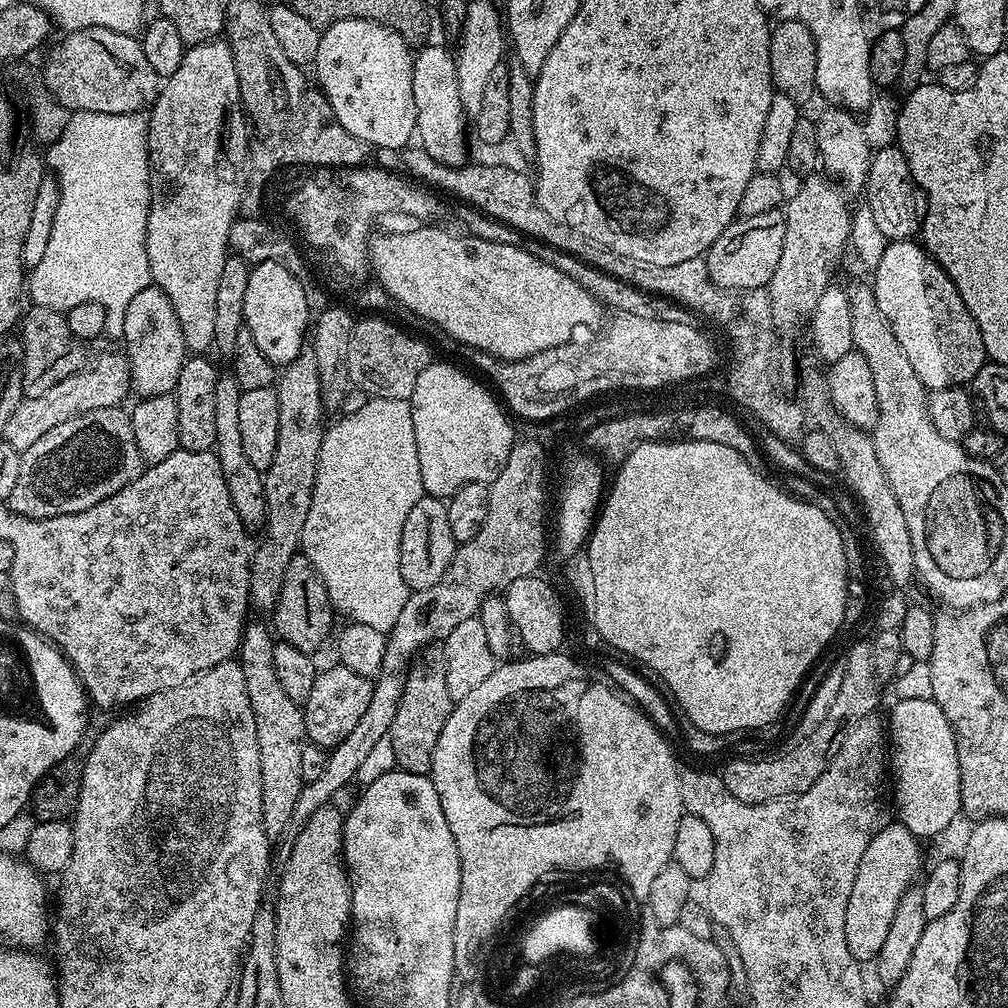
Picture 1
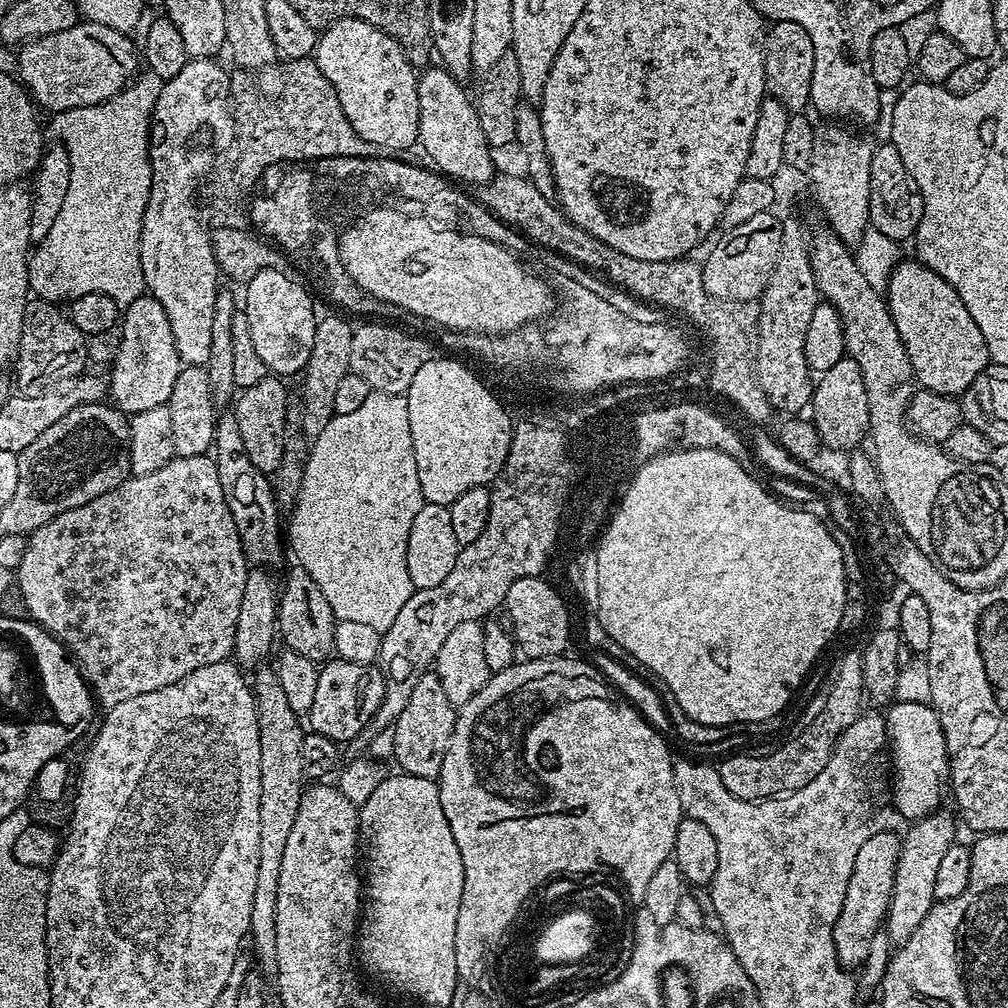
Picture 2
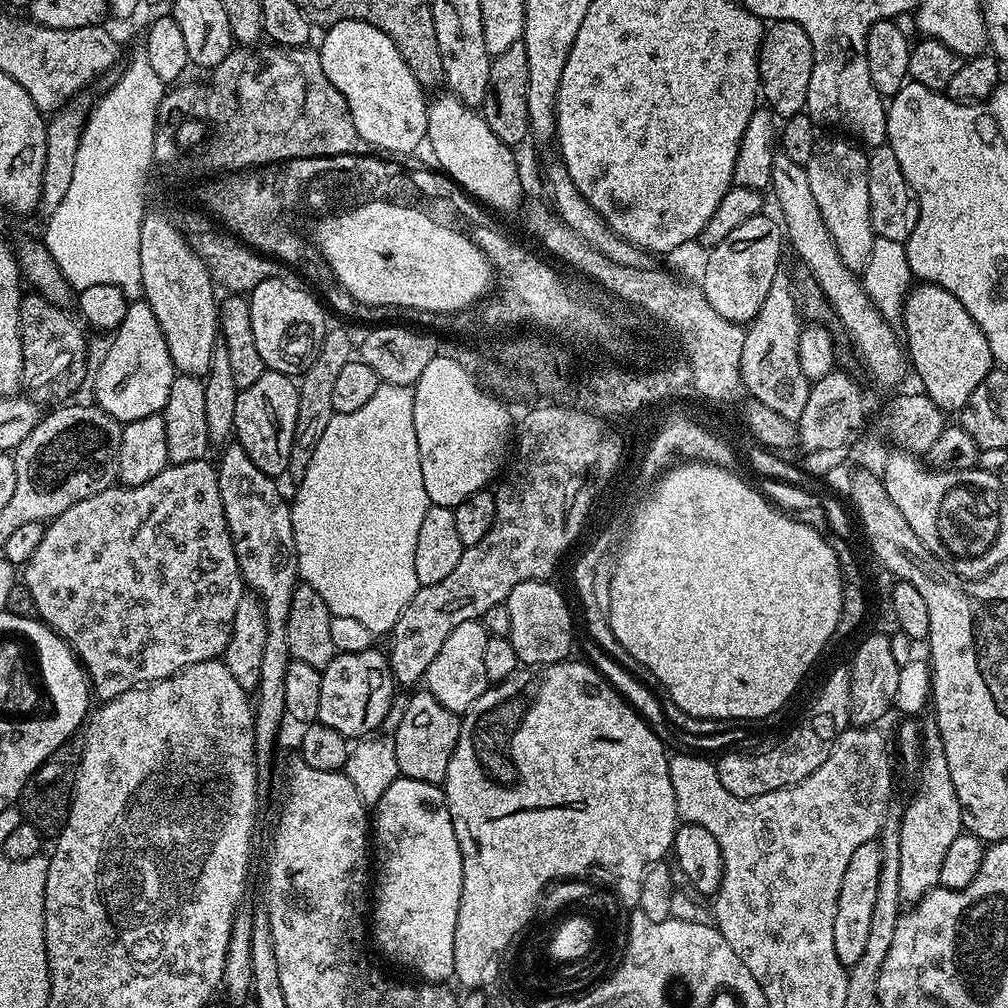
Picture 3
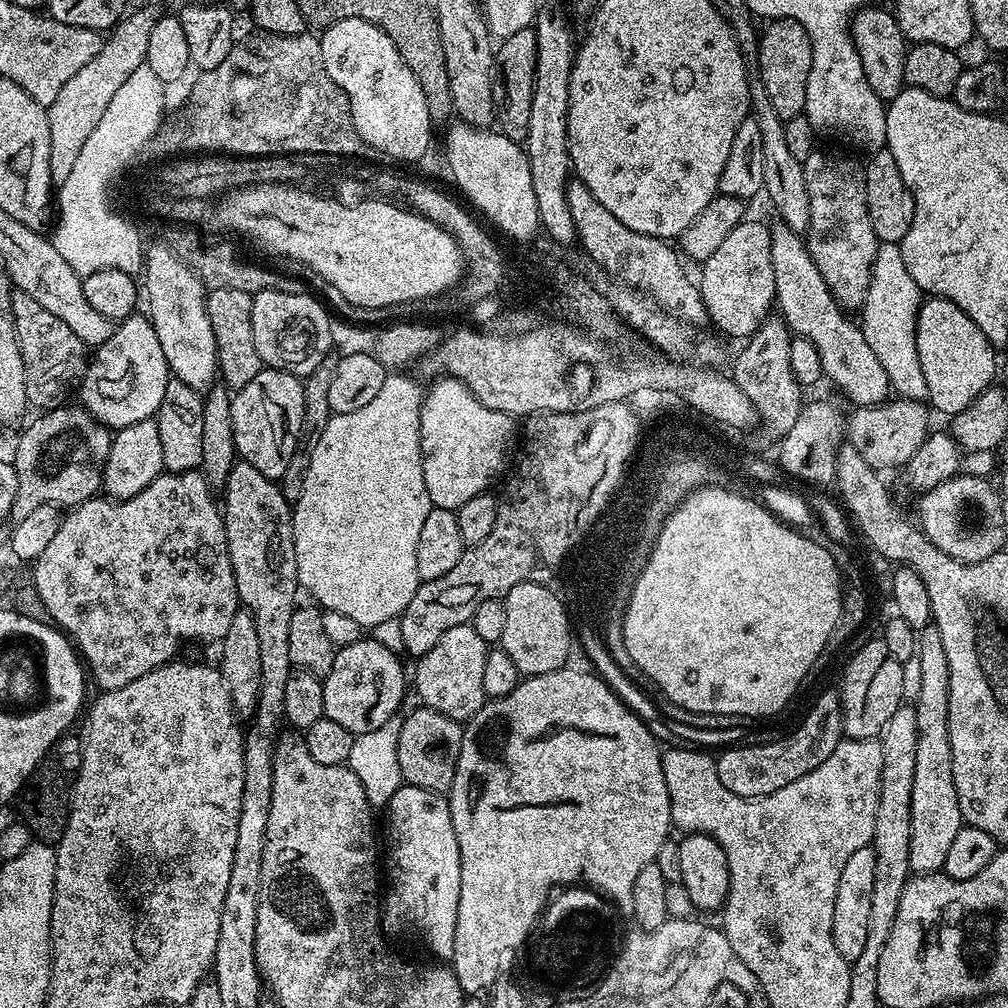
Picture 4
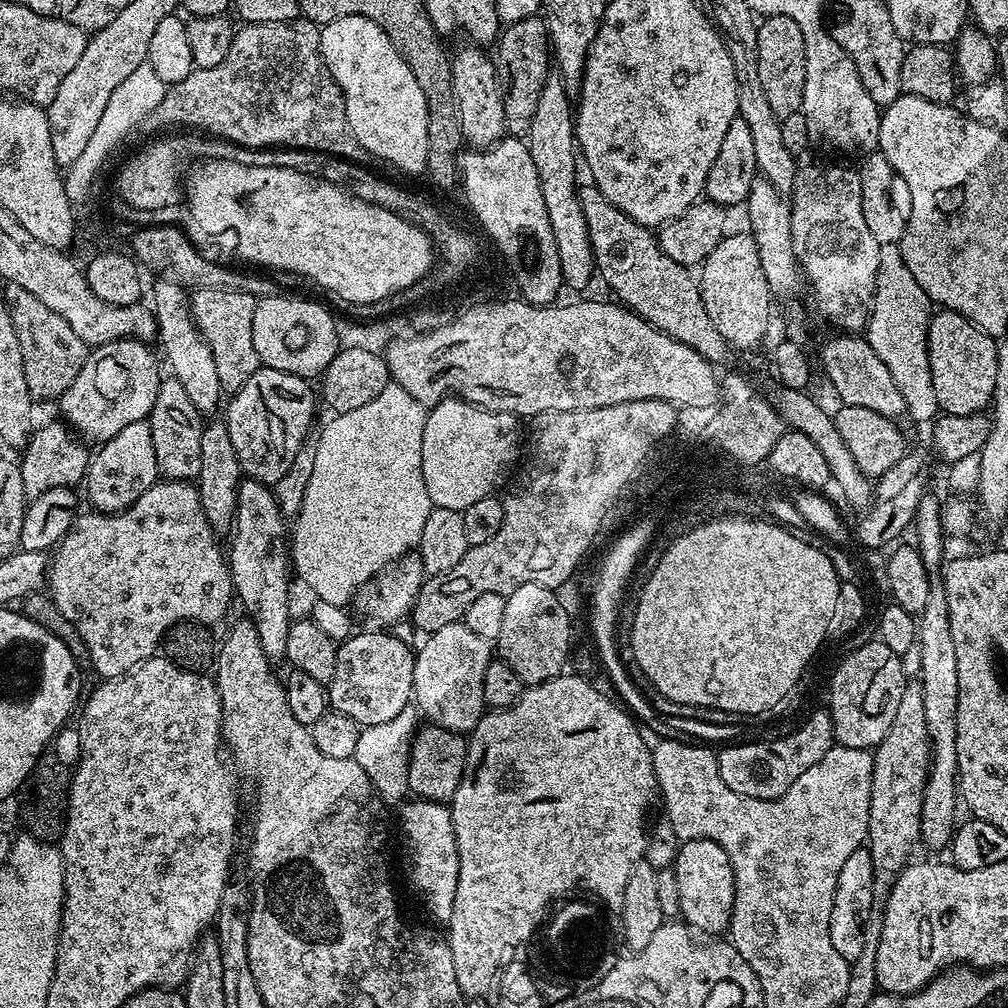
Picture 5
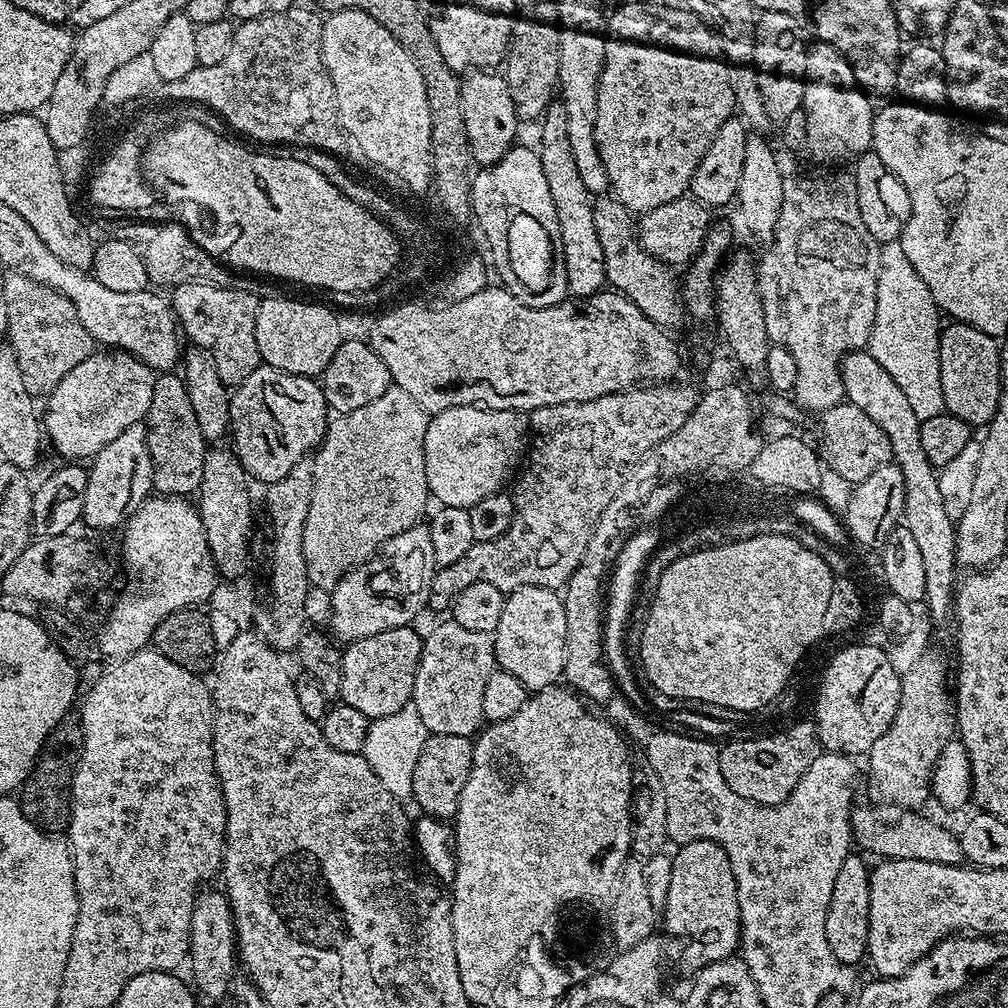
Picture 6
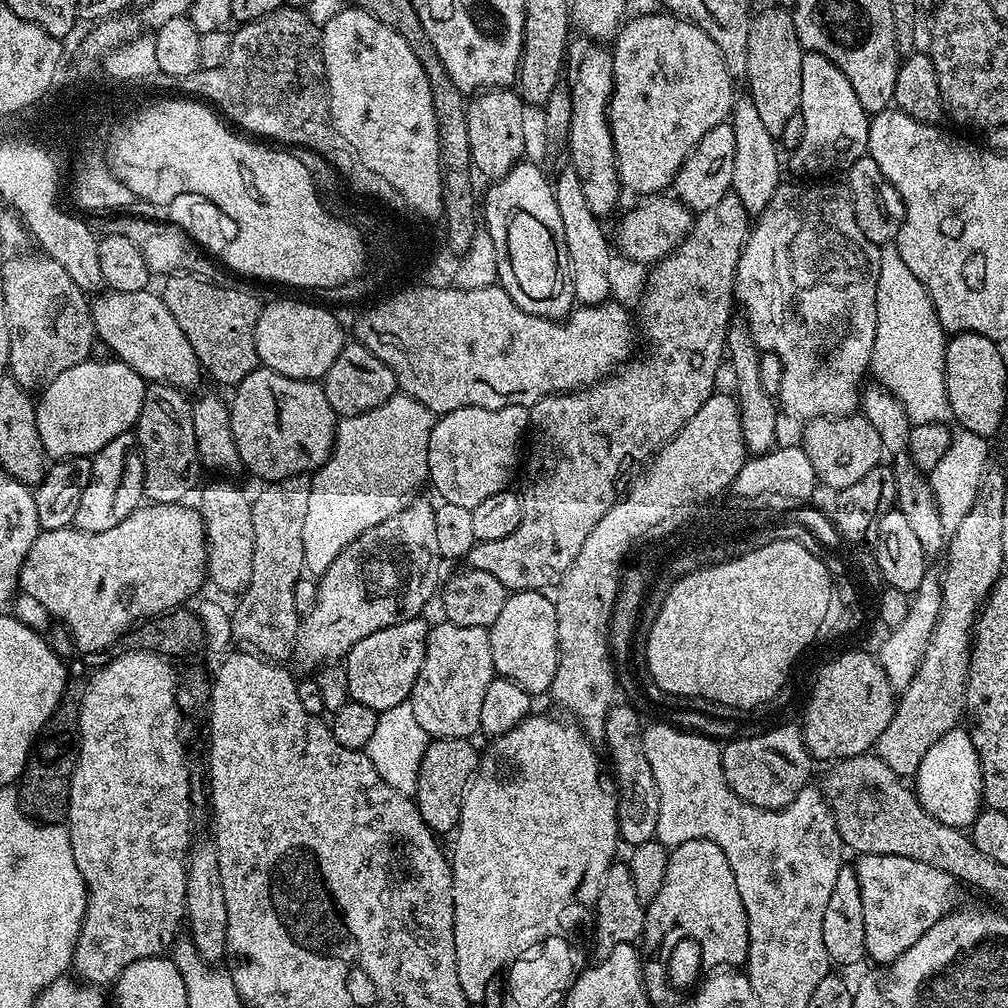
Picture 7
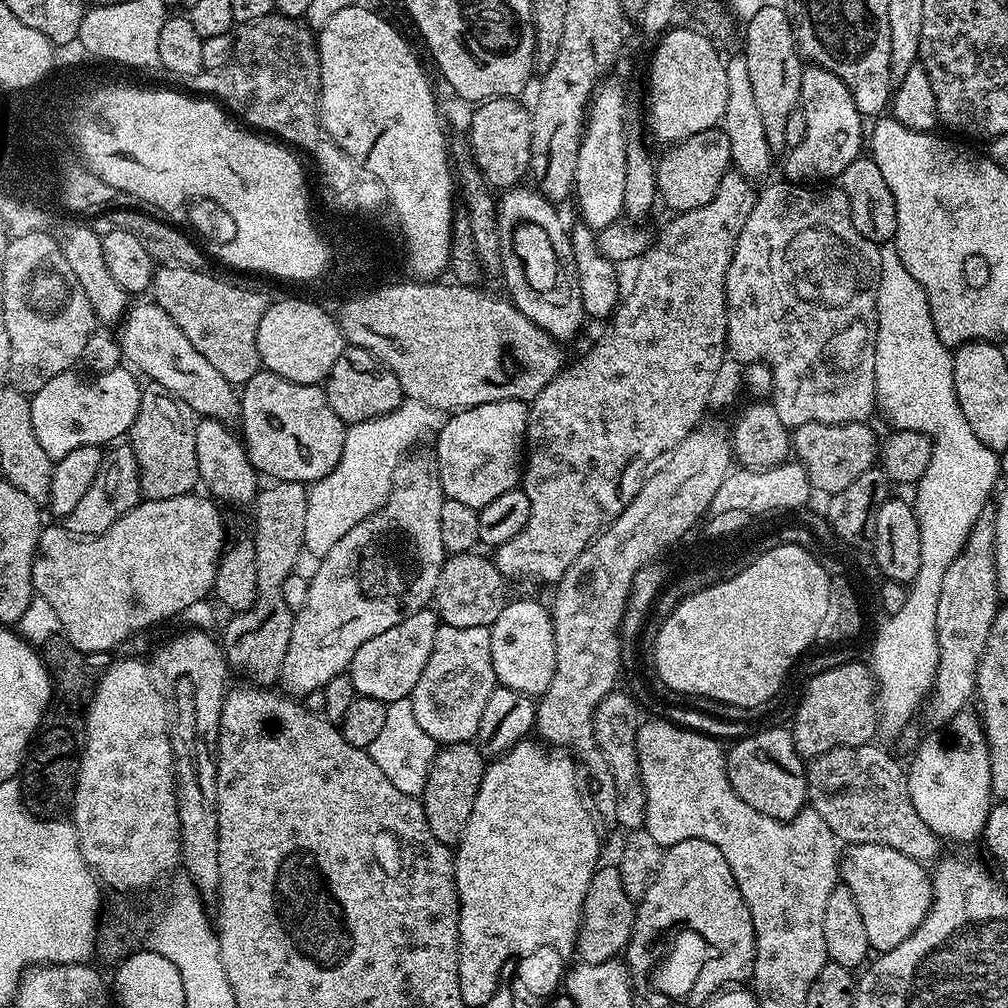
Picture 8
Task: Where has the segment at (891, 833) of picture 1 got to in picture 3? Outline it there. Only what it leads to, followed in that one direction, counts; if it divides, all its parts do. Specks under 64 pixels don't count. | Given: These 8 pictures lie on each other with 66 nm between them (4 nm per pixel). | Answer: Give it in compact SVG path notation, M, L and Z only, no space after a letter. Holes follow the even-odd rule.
M876 840L862 842L858 850L850 858L850 866L846 866L846 875L842 878L842 890L838 890L838 914L834 914L834 954L838 954L838 962L850 969L862 954L866 947L866 941L870 934L870 918L874 915L874 902L878 899L878 874L882 874L882 850Z

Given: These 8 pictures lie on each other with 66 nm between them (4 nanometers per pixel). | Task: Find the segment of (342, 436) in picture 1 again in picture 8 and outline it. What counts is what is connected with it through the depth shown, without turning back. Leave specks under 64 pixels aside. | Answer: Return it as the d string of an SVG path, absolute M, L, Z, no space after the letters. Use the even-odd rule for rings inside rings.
M405 399L390 414L347 425L342 454L334 470L308 488L304 546L309 553L313 552L313 557L326 555L334 542L350 534L358 522L377 512L388 501L400 461L417 447L419 436L433 435L438 424L436 420L438 413L430 406Z

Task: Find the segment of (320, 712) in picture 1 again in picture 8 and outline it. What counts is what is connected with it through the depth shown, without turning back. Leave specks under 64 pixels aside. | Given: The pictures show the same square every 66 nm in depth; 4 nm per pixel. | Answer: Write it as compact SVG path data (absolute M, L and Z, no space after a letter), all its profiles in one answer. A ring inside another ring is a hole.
M427 607L418 610L418 614L410 614L406 622L398 622L398 626L390 626L390 630L362 642L346 673L354 682L356 693L385 702L411 697L422 670L426 670L426 662L430 662L440 625L435 611Z

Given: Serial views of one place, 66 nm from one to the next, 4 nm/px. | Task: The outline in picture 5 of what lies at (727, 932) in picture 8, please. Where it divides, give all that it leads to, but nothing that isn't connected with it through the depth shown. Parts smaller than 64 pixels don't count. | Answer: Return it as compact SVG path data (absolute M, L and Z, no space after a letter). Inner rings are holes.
M685 840L681 843L674 871L678 878L678 902L683 923L709 934L720 934L732 923L734 870L726 850L713 840Z

